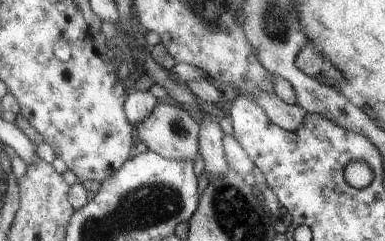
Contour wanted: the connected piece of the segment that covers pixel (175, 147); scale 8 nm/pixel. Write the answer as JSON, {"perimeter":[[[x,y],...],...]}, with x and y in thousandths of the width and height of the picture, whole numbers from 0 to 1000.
{"perimeter":[[[426,427],[408,436],[353,527],[366,589],[390,627],[429,656],[506,668],[517,560],[517,519],[506,502],[470,440]]]}

